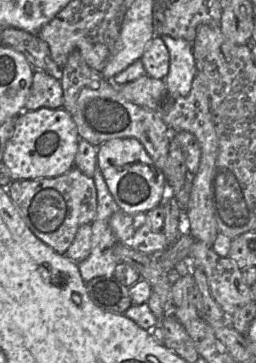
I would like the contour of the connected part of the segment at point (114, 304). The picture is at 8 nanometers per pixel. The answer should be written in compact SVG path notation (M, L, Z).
M97 276L85 282L86 291L92 302L99 308L123 314L131 305L129 287L115 276Z

